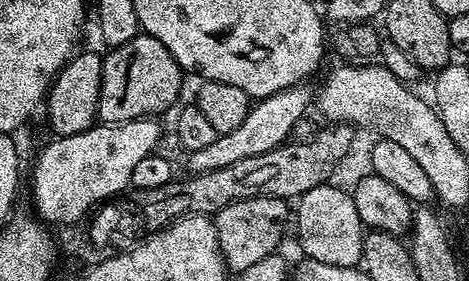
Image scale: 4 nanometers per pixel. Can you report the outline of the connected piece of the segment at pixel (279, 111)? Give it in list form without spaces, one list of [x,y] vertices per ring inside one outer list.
[[[302,83],[279,91],[270,97],[260,98],[250,108],[247,119],[235,127],[235,131],[217,134],[215,143],[188,154],[190,174],[215,171],[219,167],[227,167],[227,163],[235,163],[239,159],[251,159],[251,155],[263,155],[263,151],[271,151],[275,147],[286,144],[290,140],[289,132],[296,127],[315,101],[314,90],[309,90],[308,84]]]

